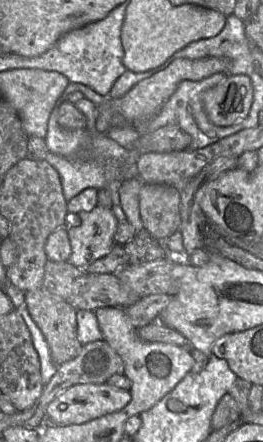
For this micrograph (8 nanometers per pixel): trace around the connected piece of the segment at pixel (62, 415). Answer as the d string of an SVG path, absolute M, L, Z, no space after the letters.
M76 384L49 403L46 417L54 425L83 424L116 412L131 400L129 390L103 384Z

